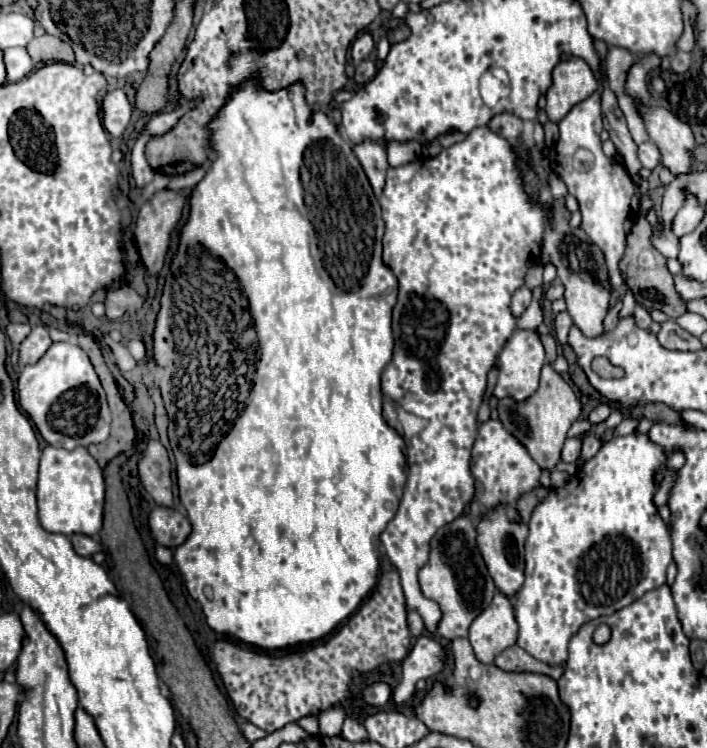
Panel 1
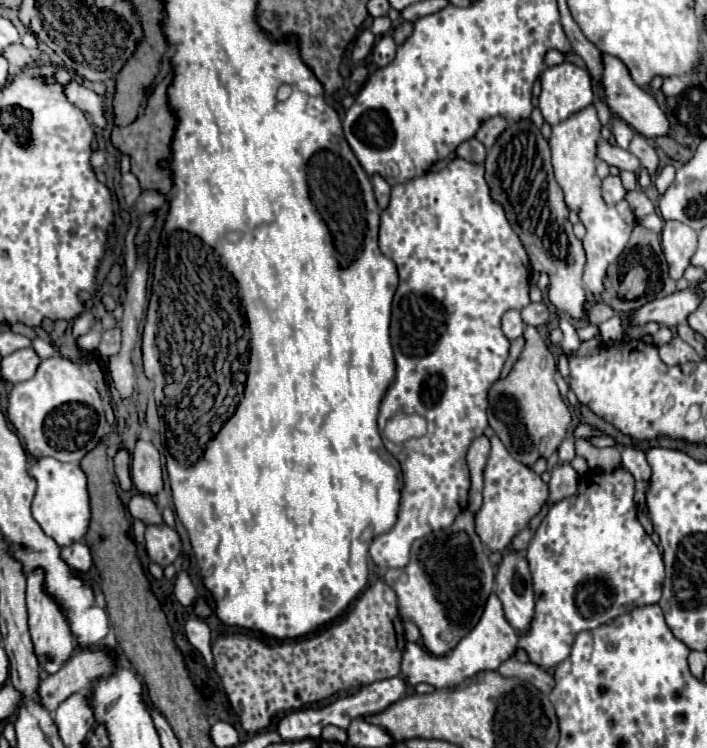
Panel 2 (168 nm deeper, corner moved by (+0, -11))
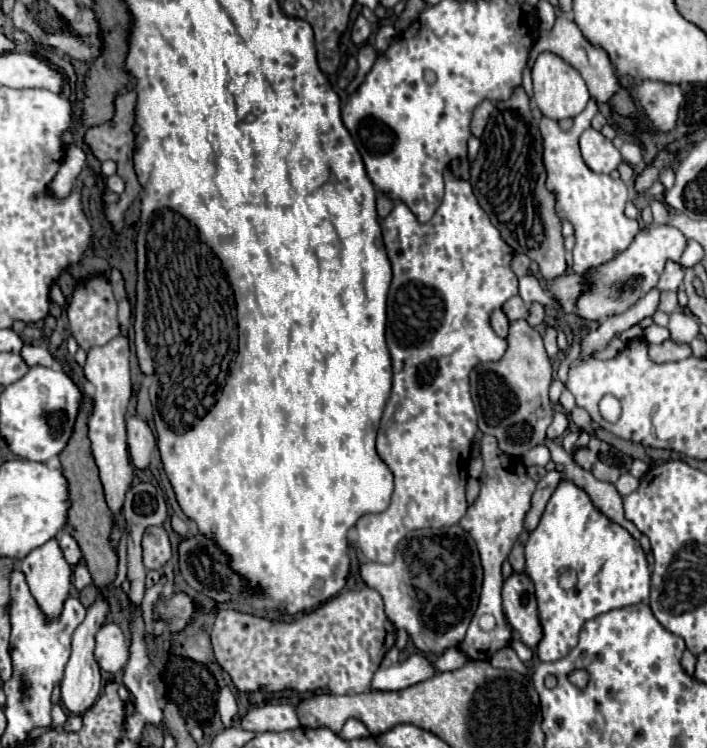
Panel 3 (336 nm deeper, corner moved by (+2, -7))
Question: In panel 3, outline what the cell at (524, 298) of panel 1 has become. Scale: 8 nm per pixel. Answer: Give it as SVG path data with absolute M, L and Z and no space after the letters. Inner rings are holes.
M495 309L495 311L491 313L489 323L491 323L493 331L495 331L499 337L505 337L505 335L507 335L507 331L509 331L509 319L505 317L505 313L503 313L501 309Z

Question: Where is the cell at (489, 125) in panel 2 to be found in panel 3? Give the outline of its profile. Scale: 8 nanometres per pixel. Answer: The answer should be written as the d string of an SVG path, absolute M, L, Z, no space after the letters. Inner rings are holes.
M483 101L483 103L479 103L479 107L475 107L473 121L471 121L471 133L475 137L481 137L485 125L487 125L487 119L489 119L489 115L491 115L493 109L495 109L495 105L491 101Z

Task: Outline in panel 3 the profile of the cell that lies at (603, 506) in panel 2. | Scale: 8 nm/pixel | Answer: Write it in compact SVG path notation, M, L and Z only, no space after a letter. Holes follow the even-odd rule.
M569 479L559 481L537 529L529 533L525 559L525 571L535 585L539 619L543 625L543 639L537 645L541 661L565 657L577 645L585 621L617 607L647 601L649 595L651 573L641 545L623 527L597 511L589 495ZM561 569L577 571L579 577L573 589L563 589L559 585Z

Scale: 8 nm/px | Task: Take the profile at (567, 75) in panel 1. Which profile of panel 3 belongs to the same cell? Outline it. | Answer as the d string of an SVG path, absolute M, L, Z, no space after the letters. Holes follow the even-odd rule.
M549 51L541 53L533 63L531 75L533 75L533 99L541 109L541 113L549 119L557 121L565 117L575 117L579 115L579 111L583 111L583 107L591 99L583 77L555 53L549 53Z

